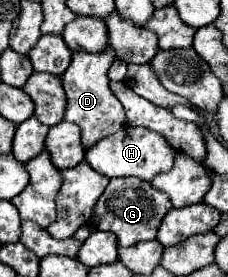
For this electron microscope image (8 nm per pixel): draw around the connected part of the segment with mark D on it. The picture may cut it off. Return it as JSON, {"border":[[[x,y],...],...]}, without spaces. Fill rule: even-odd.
{"border":[[[107,45],[107,49],[101,53],[77,51],[77,53],[73,53],[71,65],[67,67],[65,75],[61,77],[65,95],[67,95],[65,119],[71,123],[77,123],[81,127],[81,141],[83,141],[85,149],[93,147],[101,139],[105,139],[105,137],[113,135],[115,131],[119,131],[121,127],[125,127],[123,105],[111,93],[109,77],[107,77],[107,71],[115,59],[117,59],[117,55],[115,55],[115,49],[111,45]]]}

